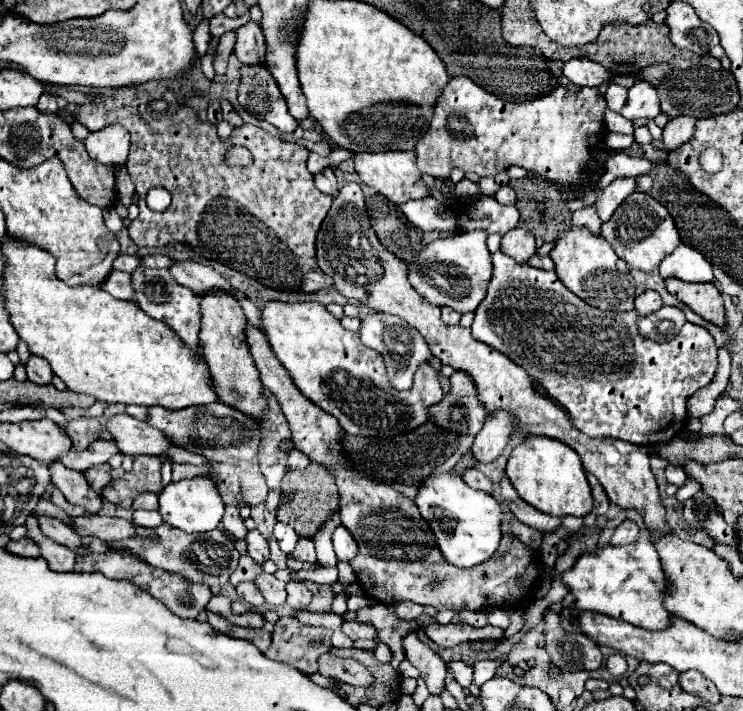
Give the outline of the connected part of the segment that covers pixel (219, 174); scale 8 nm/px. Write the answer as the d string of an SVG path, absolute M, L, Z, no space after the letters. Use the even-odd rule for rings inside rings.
M120 89L114 95L104 93L102 99L94 105L82 105L76 115L76 121L84 123L90 131L106 127L110 123L120 123L132 135L132 151L128 155L126 167L136 185L140 207L140 215L128 225L132 241L140 247L186 243L200 257L224 263L236 271L250 275L252 279L260 281L266 287L282 291L314 293L318 289L330 287L332 279L316 267L314 241L332 205L332 197L320 193L314 187L314 177L306 169L306 159L310 151L298 143L288 143L278 137L272 137L256 125L242 125L234 129L230 143L224 145L216 135L216 127L212 127L208 121L198 121L194 109L180 107L172 117L166 113L146 113L148 101L150 101L148 95L134 93L132 89ZM232 145L248 147L254 157L252 165L228 167L222 159ZM154 187L164 187L166 191L170 191L172 203L166 211L152 211L146 205L146 193Z

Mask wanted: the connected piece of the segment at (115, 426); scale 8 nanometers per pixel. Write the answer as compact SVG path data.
M116 415L106 421L104 429L112 435L124 455L164 455L168 449L176 447L164 433L152 429L152 425L138 421L130 415Z

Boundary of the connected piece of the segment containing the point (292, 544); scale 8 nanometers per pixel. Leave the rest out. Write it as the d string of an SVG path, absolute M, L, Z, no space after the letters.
M277 522L274 526L273 534L283 552L290 554L298 544L299 536L290 525Z

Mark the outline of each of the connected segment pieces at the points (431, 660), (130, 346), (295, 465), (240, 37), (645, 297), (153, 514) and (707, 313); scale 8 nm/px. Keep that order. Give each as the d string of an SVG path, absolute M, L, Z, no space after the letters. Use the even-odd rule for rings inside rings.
M416 631L408 633L402 639L402 649L404 649L404 657L426 679L430 693L440 693L444 689L444 677L446 677L446 663L442 661L442 657L436 655L424 641L420 641Z
M6 239L4 255L8 261L8 267L4 271L4 297L10 321L16 327L18 335L28 343L30 353L44 357L70 391L92 395L96 397L96 401L106 403L142 407L158 405L172 411L184 409L188 405L210 405L220 401L218 393L214 391L214 381L206 361L202 357L196 357L196 351L188 349L188 345L184 345L184 341L180 341L176 333L168 329L168 325L148 317L134 301L114 299L98 285L68 287L50 269L52 257L36 245L24 245L22 241Z
M292 449L288 453L288 469L304 469L308 463L310 463L310 459L304 453L300 453L298 449Z
M248 21L236 31L234 53L244 65L260 65L264 61L264 35L256 21Z
M646 291L646 293L636 297L636 311L640 315L648 315L648 313L652 313L656 309L660 309L658 307L658 291Z
M134 511L132 519L140 527L156 527L162 523L162 517L158 511Z
M666 279L666 289L706 321L712 321L716 325L726 323L722 297L714 283L686 283L680 279Z

